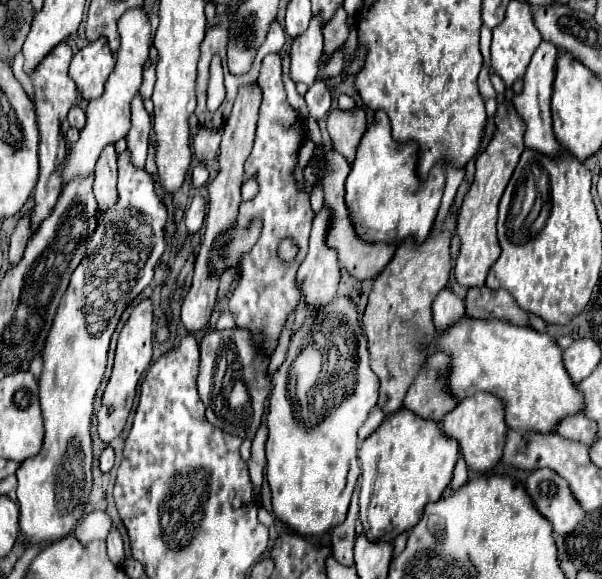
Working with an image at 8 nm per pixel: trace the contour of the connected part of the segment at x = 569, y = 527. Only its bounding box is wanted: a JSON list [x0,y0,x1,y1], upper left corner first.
[526,470,586,536]

